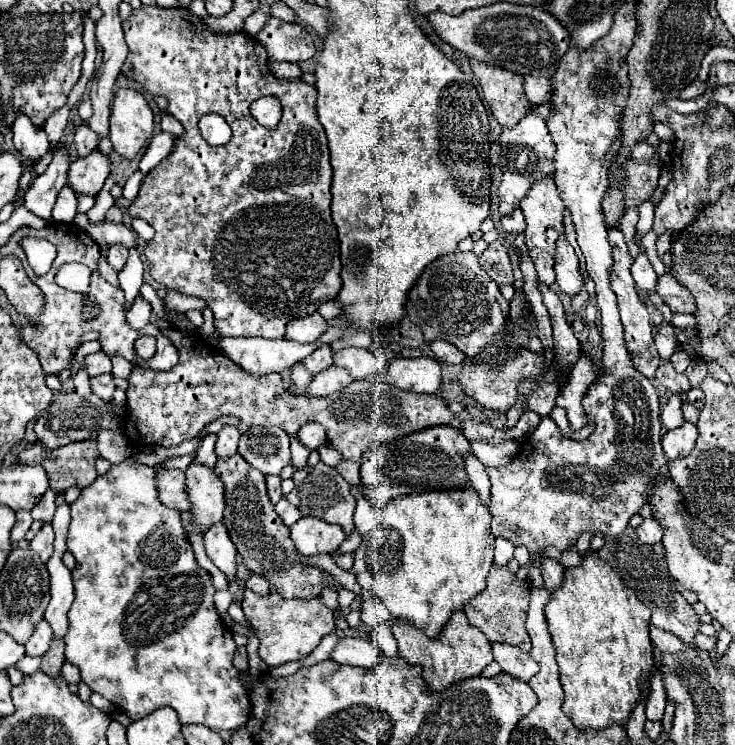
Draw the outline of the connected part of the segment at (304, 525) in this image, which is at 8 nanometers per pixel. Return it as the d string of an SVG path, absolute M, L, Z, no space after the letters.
M300 518L292 526L290 536L304 556L330 554L346 540L342 528L338 528L336 524L328 524L320 518Z

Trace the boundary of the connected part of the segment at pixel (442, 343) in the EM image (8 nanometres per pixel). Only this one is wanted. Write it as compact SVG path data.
M434 340L430 344L430 350L438 362L450 362L452 366L458 366L458 362L464 362L464 354L450 342L446 340Z

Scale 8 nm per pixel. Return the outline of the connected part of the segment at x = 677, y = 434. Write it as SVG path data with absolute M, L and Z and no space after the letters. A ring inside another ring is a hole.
M686 422L684 426L676 428L676 430L670 430L662 436L662 450L666 454L668 460L676 460L676 458L686 458L694 444L696 444L696 436L698 436L698 430L694 424Z

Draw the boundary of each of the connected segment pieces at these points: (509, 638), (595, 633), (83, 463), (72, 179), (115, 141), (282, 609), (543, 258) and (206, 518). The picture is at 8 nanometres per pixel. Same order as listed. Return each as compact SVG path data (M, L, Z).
M492 564L488 574L486 588L472 600L464 604L464 614L468 622L476 628L480 628L490 642L504 642L522 648L524 652L530 652L530 636L526 632L526 610L528 610L528 598L530 598L530 586L524 580L518 580L516 574L512 574L506 566Z
M588 552L582 556L582 562L580 566L576 568L566 568L566 576L562 580L562 584L550 594L550 602L546 604L546 622L548 622L548 630L552 634L552 642L556 646L556 662L560 666L560 682L562 682L562 688L564 688L564 694L566 694L566 700L564 700L564 706L562 710L566 712L566 716L574 722L576 728L606 728L610 724L620 724L624 726L630 718L630 712L634 710L634 706L638 704L638 700L644 698L644 694L648 696L650 694L650 684L648 684L648 674L650 674L650 668L652 668L652 642L650 642L650 634L648 634L648 620L650 620L650 610L636 598L636 594L626 588L622 584L622 578L614 572L614 568L610 568L610 564L606 564L602 558L598 558L596 552Z
M84 440L84 442L72 442L72 444L66 444L58 450L46 450L44 444L38 444L38 442L32 442L28 444L22 452L16 454L16 460L20 464L38 464L46 470L48 474L48 482L50 482L50 488L58 494L58 492L66 492L68 488L76 486L76 488L86 488L90 486L94 480L96 480L96 468L94 468L94 462L100 458L100 452L96 448L96 440Z
M96 150L96 152L90 152L90 156L70 164L66 182L78 194L98 196L108 174L110 174L110 160L100 150Z
M120 88L114 92L110 112L110 142L124 158L136 158L154 130L154 114L140 92Z
M250 590L244 592L242 610L250 624L256 628L256 636L260 638L258 654L270 666L282 666L292 660L306 658L322 640L322 636L330 634L334 626L334 612L322 604L320 598L314 600L284 600L280 594L270 592L268 596L258 596Z
M542 178L536 180L528 194L522 198L520 202L520 210L526 218L526 232L524 232L524 242L528 246L528 254L536 266L538 272L538 280L544 284L552 284L556 280L554 274L554 250L556 250L556 240L558 236L564 232L562 226L562 216L564 216L564 204L558 198L558 190L556 184L550 178Z
M192 462L186 470L186 494L190 496L190 520L202 534L222 520L224 484L212 468Z

